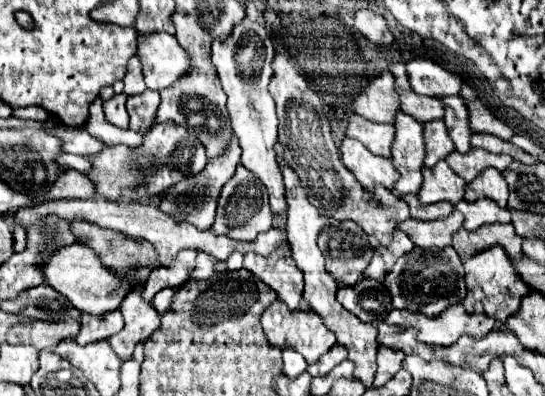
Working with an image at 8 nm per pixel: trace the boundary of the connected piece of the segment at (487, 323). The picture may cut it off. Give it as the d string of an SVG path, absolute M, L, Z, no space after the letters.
M460 303L448 307L444 313L440 313L434 319L424 317L422 313L408 313L392 309L386 317L386 323L398 325L398 327L416 327L418 329L418 341L430 343L430 345L452 345L458 341L458 337L482 337L484 333L492 331L496 327L494 317L488 317L482 309L476 309L472 315L464 311Z

